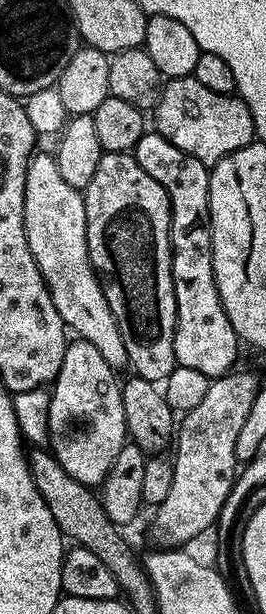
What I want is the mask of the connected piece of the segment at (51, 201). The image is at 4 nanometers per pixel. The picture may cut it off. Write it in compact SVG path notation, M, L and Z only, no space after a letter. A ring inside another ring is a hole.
M38 152L29 158L27 179L25 180L25 198L23 199L23 219L25 220L25 234L27 247L31 247L31 255L35 255L35 263L43 275L49 288L51 299L55 303L55 311L65 321L66 330L73 329L78 338L92 343L99 350L99 355L107 359L107 363L114 371L121 371L129 365L127 347L123 343L123 335L119 335L119 323L109 306L105 294L102 278L93 267L87 247L87 215L85 214L85 199L82 190L71 187L66 183L63 175L59 175L56 156Z

